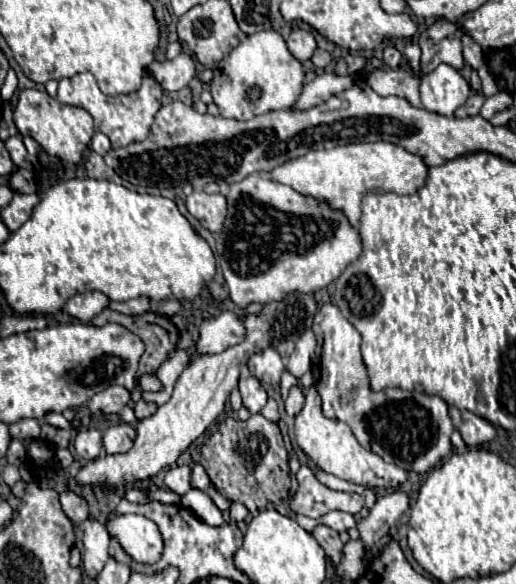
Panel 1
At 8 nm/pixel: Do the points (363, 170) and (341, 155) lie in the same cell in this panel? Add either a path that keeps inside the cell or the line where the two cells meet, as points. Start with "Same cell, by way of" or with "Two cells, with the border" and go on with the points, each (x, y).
Same cell, by way of (350, 163)

